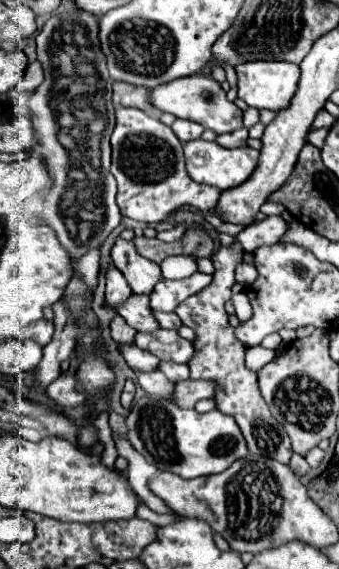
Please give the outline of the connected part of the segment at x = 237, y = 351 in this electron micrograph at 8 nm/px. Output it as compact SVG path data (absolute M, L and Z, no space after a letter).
M234 239L232 245L224 247L220 245L216 253L212 255L212 263L216 267L214 271L214 281L198 295L182 301L176 309L176 315L182 319L186 327L190 327L196 333L196 353L194 359L190 359L190 377L192 379L218 379L218 409L226 415L232 415L246 439L248 451L264 457L272 457L280 463L290 463L292 449L290 449L290 439L286 431L282 431L280 423L272 417L270 409L266 407L266 401L260 395L258 389L258 375L246 367L244 355L246 355L246 345L236 339L234 327L228 323L228 313L224 309L226 301L230 301L230 287L234 285L234 271L238 263L242 261L242 245L238 239Z

